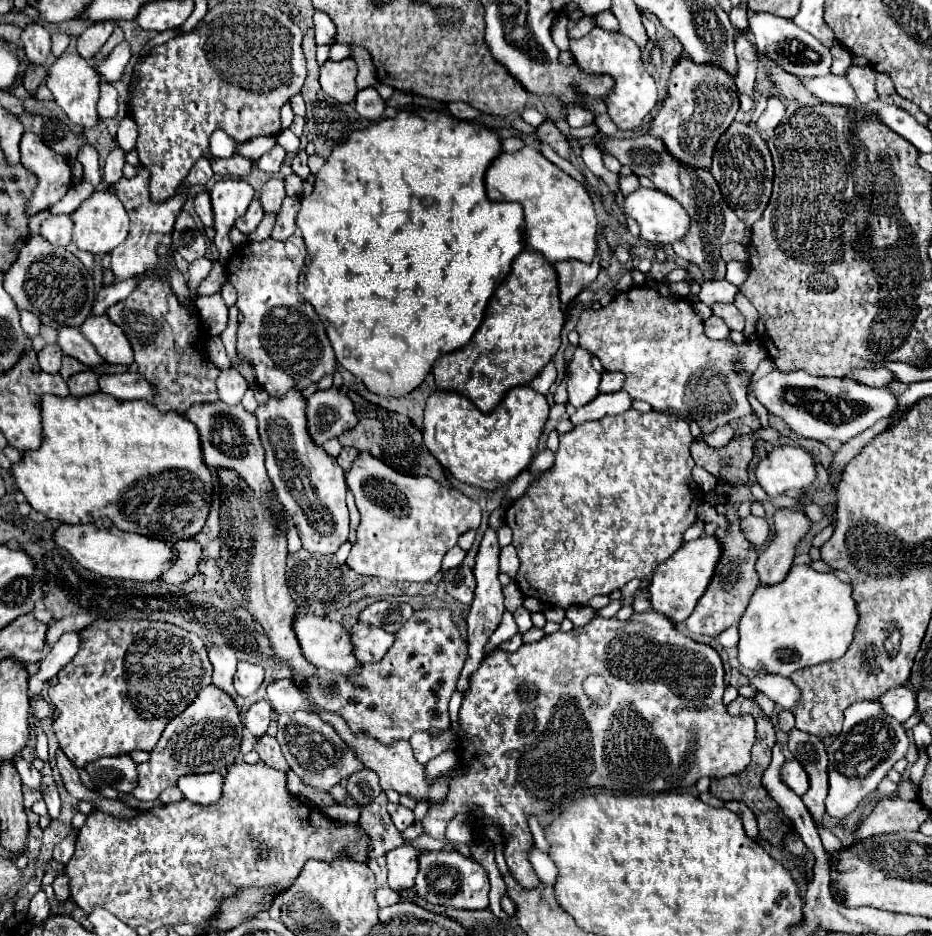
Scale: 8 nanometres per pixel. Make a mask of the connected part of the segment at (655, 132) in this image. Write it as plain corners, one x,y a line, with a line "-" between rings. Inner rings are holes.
683,56
671,70
667,98
661,102
659,112
649,124
647,134
659,138
667,152
691,168
709,168
715,152
715,142
731,126
739,108
735,80
717,66
699,66
691,58
-
677,140
677,142
675,142

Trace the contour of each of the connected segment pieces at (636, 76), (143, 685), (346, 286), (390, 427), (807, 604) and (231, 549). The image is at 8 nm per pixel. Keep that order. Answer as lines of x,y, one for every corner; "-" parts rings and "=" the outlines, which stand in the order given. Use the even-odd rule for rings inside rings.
593,28
583,38
571,38
571,52
575,56
575,62
585,72
601,72
611,74
615,78
615,88
607,96
607,112
611,120
623,130
633,130
641,124
641,120
653,110
657,104
657,86
651,74
645,68
645,62
641,60
641,50
623,34
613,34
603,28
=
97,620
95,624
87,626
81,632
81,636
83,636
83,642
81,642
79,652
71,658
69,664
65,664
61,668
61,672
57,674
57,684
49,688
51,704
61,712
59,720
53,722
57,740
61,744
61,750
65,752
65,756
75,766
79,766
79,768
83,768
87,762
93,762
93,760
103,758
103,756
119,756
119,754
129,754
133,750
147,750
147,752
151,752
153,746
157,744
161,732
165,730
165,726
195,700
195,694
199,694
199,690
205,684
211,684
213,666
211,666
211,662
207,658
205,642
197,634
191,634
191,632
179,628
179,626
173,626
173,624
167,624
167,622
149,622
149,620
=
399,112
393,118
383,118
377,124
371,124
363,130
357,130
351,134
351,138
345,142
349,152
349,172
347,172
347,158
345,156
331,156
327,162
333,162
333,178
331,184
325,184
323,176
309,174
307,180
303,180
303,196
301,196
301,210
297,216
297,226
301,228
301,236
307,246
307,260
305,260
305,276
301,294
307,302
313,304
319,318
325,322
327,336
333,344
335,356
339,364
349,370
353,376
363,380
363,384
383,396
401,396
417,388
425,376
429,374
433,362
453,350
459,350
469,342
473,332
479,328
483,320
483,312
487,306
489,296
495,292
497,284
507,276
511,270
511,262
515,256
519,256
525,248
523,244
523,208
517,202
493,202
485,194
485,170
491,166
491,162
501,152
501,138
493,128
487,128
483,124
473,124
467,120
458,120
447,112
427,112
427,114
415,114
415,112
-
433,196
437,202
435,206
425,208
423,198
=
351,390
347,394
351,396
351,400
355,404
355,412
359,416
359,424
353,430
347,430
347,434
339,436
341,446
353,446
359,452
369,452
375,458
381,458
387,466
395,468
397,472
413,474
413,476
431,476
437,482
443,482
443,484
449,486
449,482
447,482
447,478
443,474
443,466
425,448
421,432
411,424
411,420
407,416
397,414
397,412
389,412
389,410
377,406
377,404
371,404
363,396
351,394
=
793,566
781,584
759,586
751,596
739,620
739,662
753,672
763,670
781,676
821,662
833,662
841,658
853,642
857,620
857,602
853,602
847,582
841,582
835,574
815,572
811,566
-
785,648
795,652
789,662
779,658
779,650
=
217,470
219,482
219,518
221,518
221,558
219,568
223,582
231,594
231,598
249,610
253,620
257,620
281,664
289,666
293,676
291,680
299,688
307,688
307,682
317,676
317,668
303,658
301,646
295,640
295,612
299,612
297,602
291,598
287,582
285,582
285,558
287,558
287,538
285,534
275,536
275,526
271,526
271,518
267,518
267,510
259,506
259,498
247,490
247,484
233,470

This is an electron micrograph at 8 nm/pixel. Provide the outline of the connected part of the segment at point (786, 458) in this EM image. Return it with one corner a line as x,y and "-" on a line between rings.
777,446
757,464
755,476
769,496
779,496
785,490
809,488
817,480
817,464
799,446

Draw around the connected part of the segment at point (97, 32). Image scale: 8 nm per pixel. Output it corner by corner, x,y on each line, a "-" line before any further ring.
99,22
99,24
91,24
85,28
85,32
77,38
77,52
83,58
93,58
97,54
97,50
105,44
105,40
111,36
115,24
113,22

